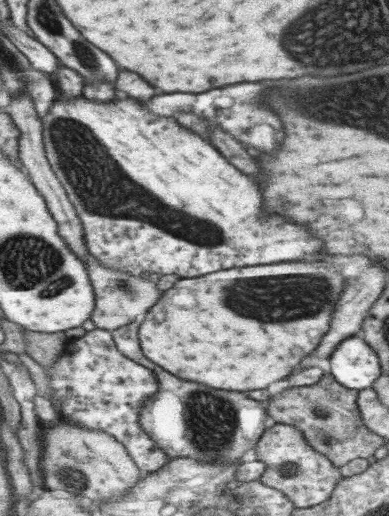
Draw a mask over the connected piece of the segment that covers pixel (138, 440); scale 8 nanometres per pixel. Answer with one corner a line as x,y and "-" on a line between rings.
97,327
86,332
81,338
69,341
65,351
61,354
61,358
59,358
59,362
55,362
51,367
43,368
50,378
49,389
53,389
49,399
55,401
55,404
59,403
57,407
61,406
59,410
62,418
67,419
71,424
105,431
105,433
109,433
119,441
124,442
128,452
132,454
132,458
144,474
149,472
154,474
164,465
170,463
171,457
165,450
161,449
161,446
157,445
157,442
149,436
140,423
144,402
159,391
159,381
151,369
143,367
140,362
127,357
117,348
112,332

